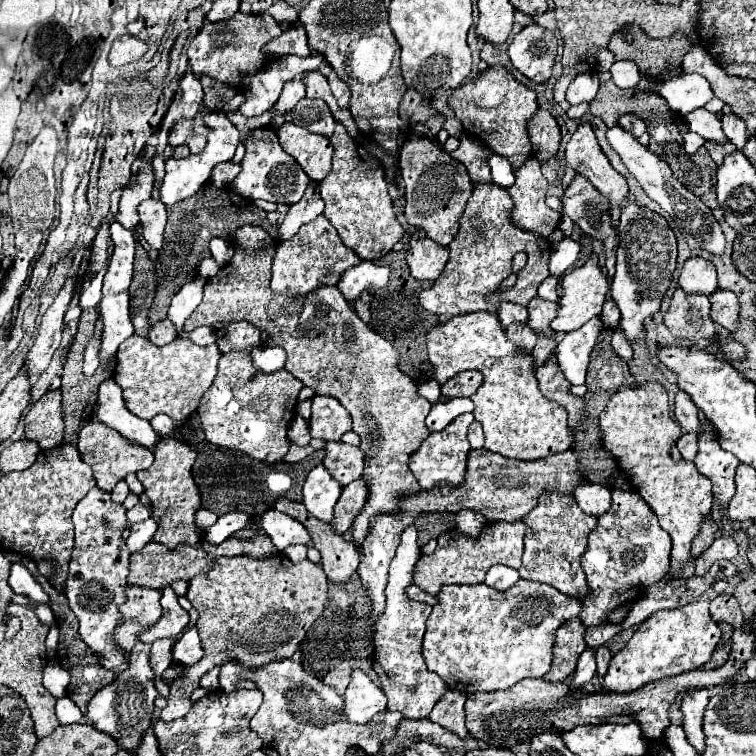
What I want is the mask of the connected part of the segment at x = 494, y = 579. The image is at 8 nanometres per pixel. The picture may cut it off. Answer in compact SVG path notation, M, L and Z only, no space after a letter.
M495 565L487 571L485 575L485 585L493 587L493 589L499 589L499 591L507 591L511 589L515 583L519 581L519 573L517 569L511 569L507 565Z

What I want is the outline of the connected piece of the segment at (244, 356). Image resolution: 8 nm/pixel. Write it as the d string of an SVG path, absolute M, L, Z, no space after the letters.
M249 351L225 353L219 361L217 377L205 391L197 409L207 441L241 451L257 461L277 463L289 451L287 427L295 415L297 393L301 387L303 383L285 369L275 373L257 371Z

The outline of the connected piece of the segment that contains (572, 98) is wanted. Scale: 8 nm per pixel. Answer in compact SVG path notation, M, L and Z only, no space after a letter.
M581 73L569 85L569 89L567 89L567 101L571 105L589 103L589 101L595 99L597 89L599 89L599 77L597 77L597 73Z

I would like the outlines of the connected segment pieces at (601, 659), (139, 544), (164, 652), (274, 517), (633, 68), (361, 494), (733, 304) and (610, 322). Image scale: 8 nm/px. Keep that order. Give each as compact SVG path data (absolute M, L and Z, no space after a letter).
M601 645L599 649L597 649L597 675L599 677L603 677L605 673L607 673L607 665L609 665L609 661L611 661L611 657L613 657L613 653L609 651L609 647L605 647L605 645Z
M143 521L143 523L137 523L137 525L129 525L129 537L127 537L129 551L133 553L133 551L143 549L151 541L155 531L157 531L155 521Z
M161 639L161 641L153 643L153 651L151 651L151 667L153 667L153 671L155 671L157 677L173 663L171 649L173 649L175 643L177 643L177 639Z
M271 509L263 519L259 519L259 525L267 531L273 543L303 543L309 545L311 537L307 535L307 529L293 517Z
M617 61L609 73L611 73L613 83L621 89L631 89L641 81L641 73L635 61Z
M363 477L343 487L343 493L335 505L335 519L333 519L335 531L343 535L347 529L351 529L355 517L367 505L367 499L369 499L369 485Z
M717 289L711 293L711 319L715 325L725 327L727 331L737 331L739 327L739 303L737 295L727 289Z
M607 299L603 305L603 325L615 329L617 323L619 323L619 309L615 307L613 299Z

